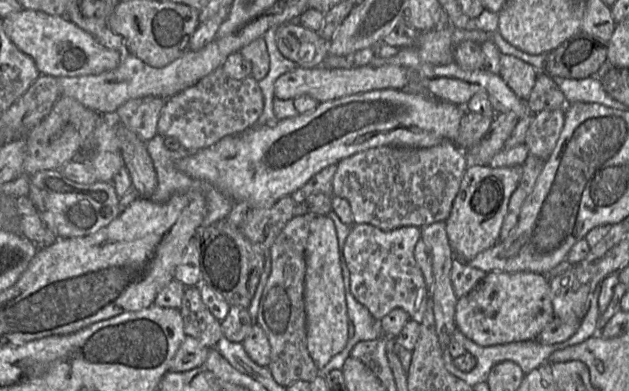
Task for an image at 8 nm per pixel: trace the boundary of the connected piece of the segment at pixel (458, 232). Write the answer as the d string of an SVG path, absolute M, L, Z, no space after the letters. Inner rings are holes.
M488 164L468 165L453 201L451 213L445 221L447 236L456 258L468 262L498 242L510 198L521 176L521 165L497 168Z

